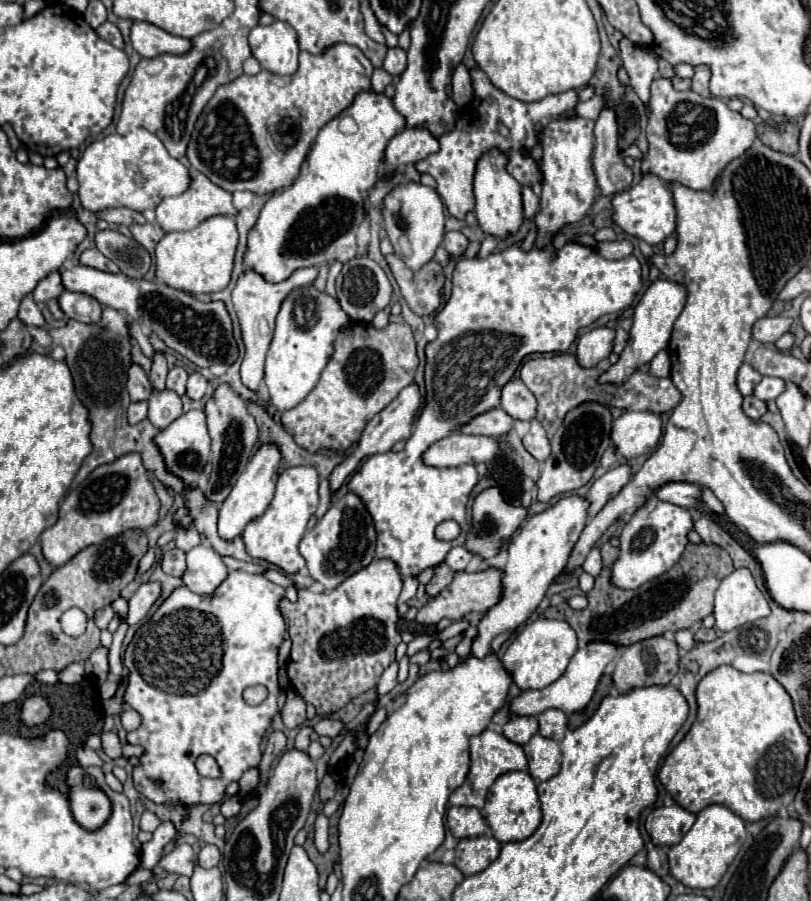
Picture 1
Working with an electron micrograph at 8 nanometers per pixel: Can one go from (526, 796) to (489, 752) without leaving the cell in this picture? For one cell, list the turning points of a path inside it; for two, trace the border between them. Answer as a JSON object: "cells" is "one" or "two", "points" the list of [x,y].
{"cells":"two","points":[[480,810],[485,805],[488,791],[500,775],[508,771],[529,770]]}

